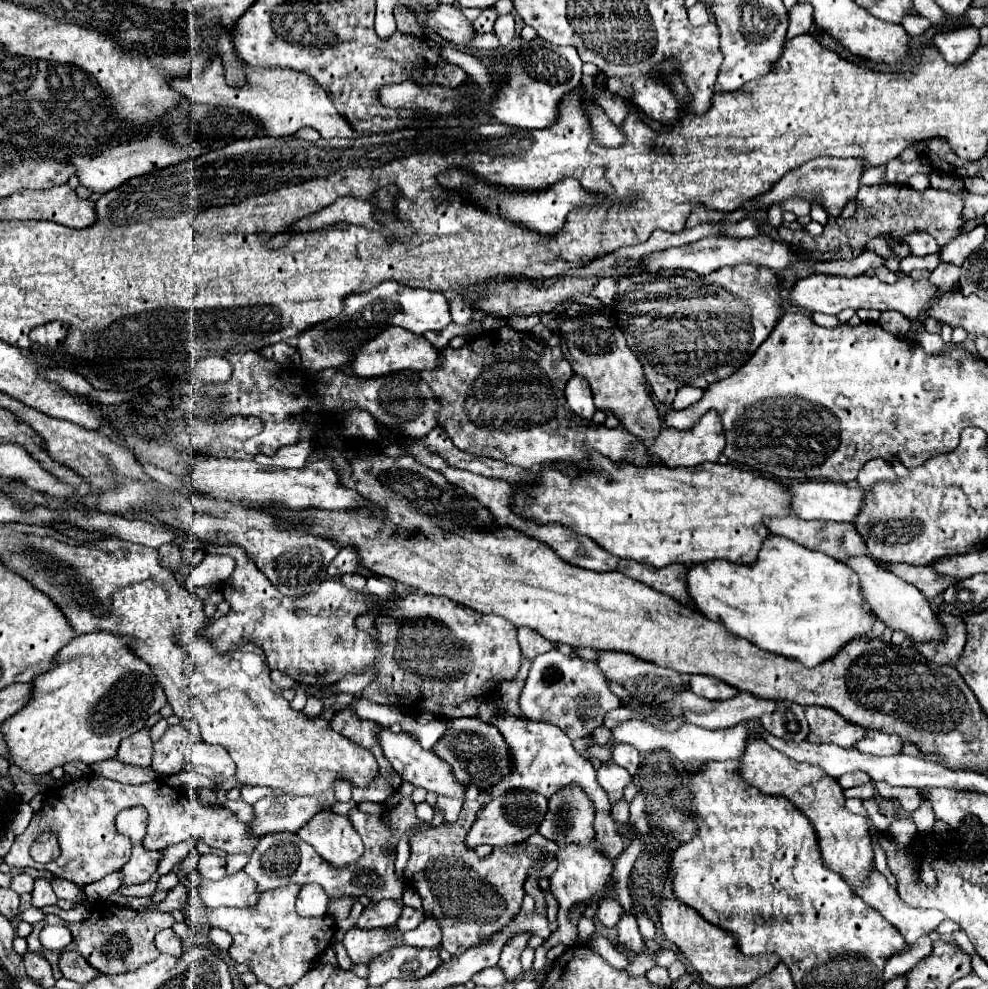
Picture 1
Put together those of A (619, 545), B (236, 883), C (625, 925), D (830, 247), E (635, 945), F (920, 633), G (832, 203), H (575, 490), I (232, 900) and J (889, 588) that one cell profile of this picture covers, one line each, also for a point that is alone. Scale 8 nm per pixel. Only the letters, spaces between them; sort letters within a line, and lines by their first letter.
A H
B I
C E
D
F J
G

